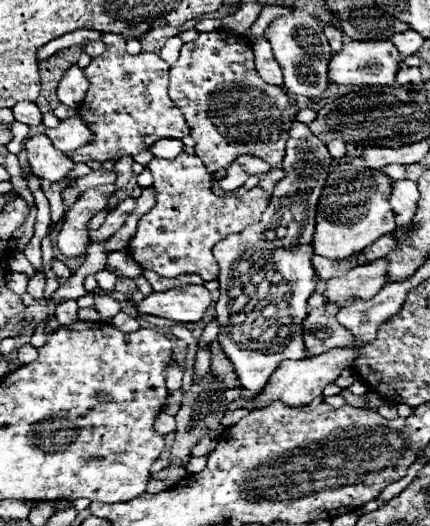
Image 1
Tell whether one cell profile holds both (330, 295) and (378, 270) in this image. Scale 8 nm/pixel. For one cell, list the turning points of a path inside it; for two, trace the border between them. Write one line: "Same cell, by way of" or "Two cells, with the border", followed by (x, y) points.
Same cell, by way of (363, 277)

